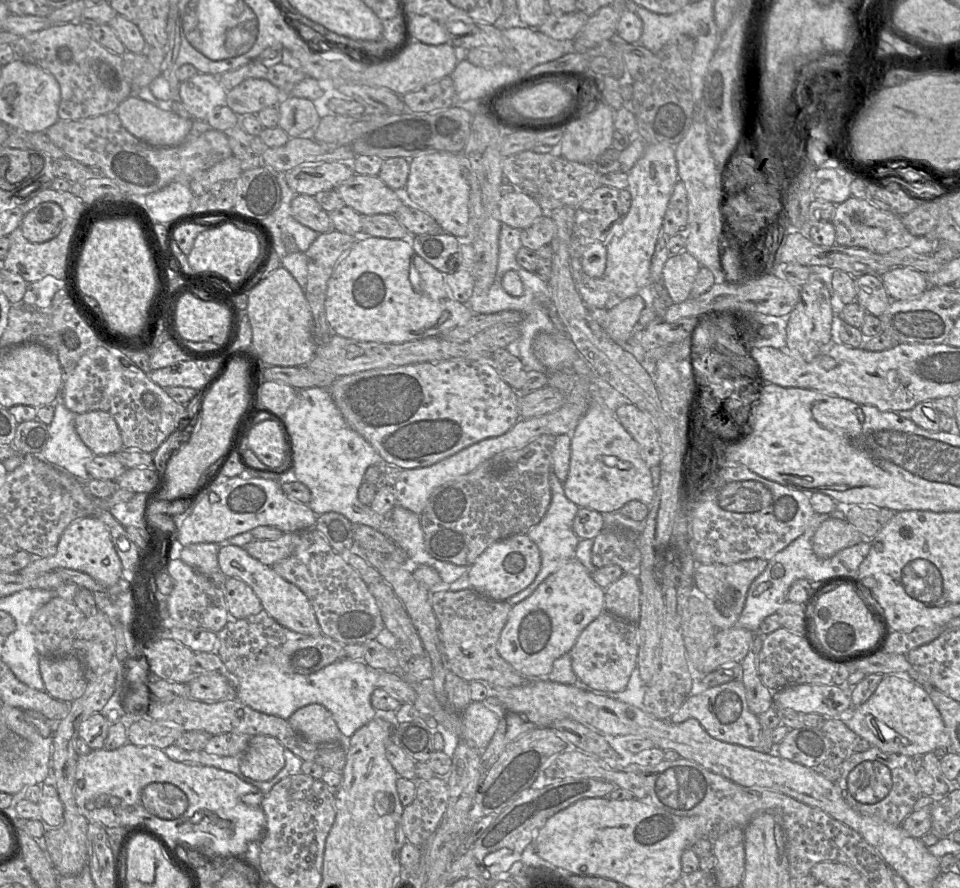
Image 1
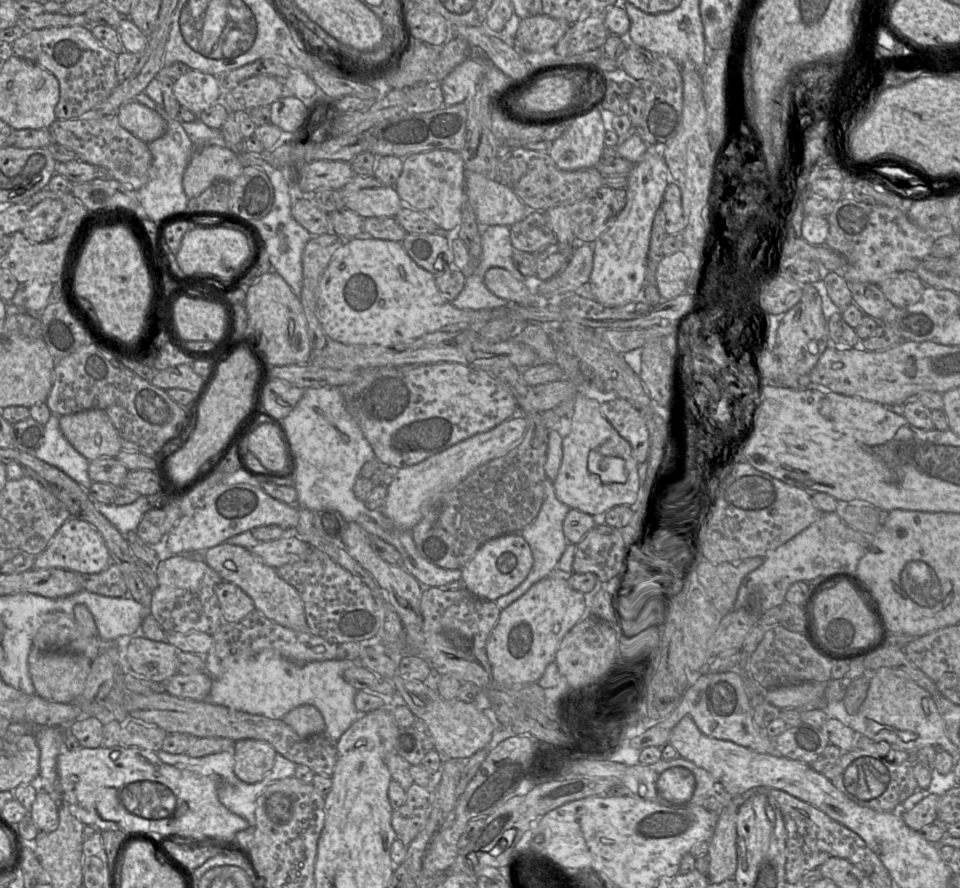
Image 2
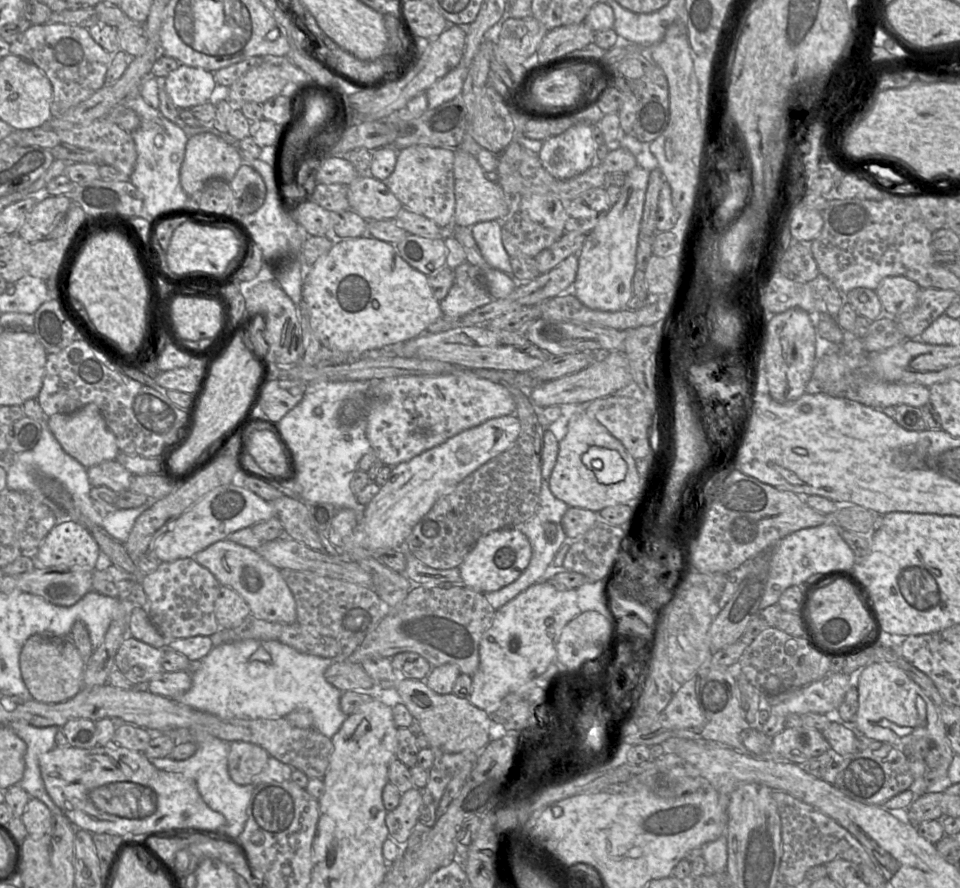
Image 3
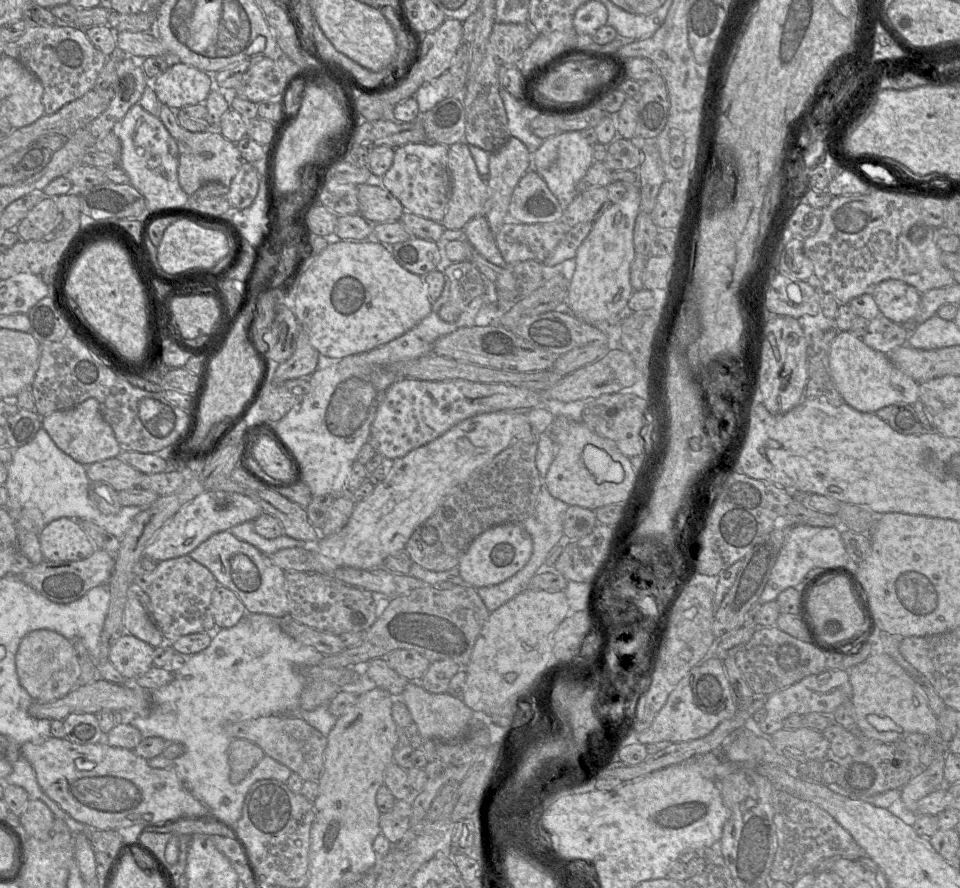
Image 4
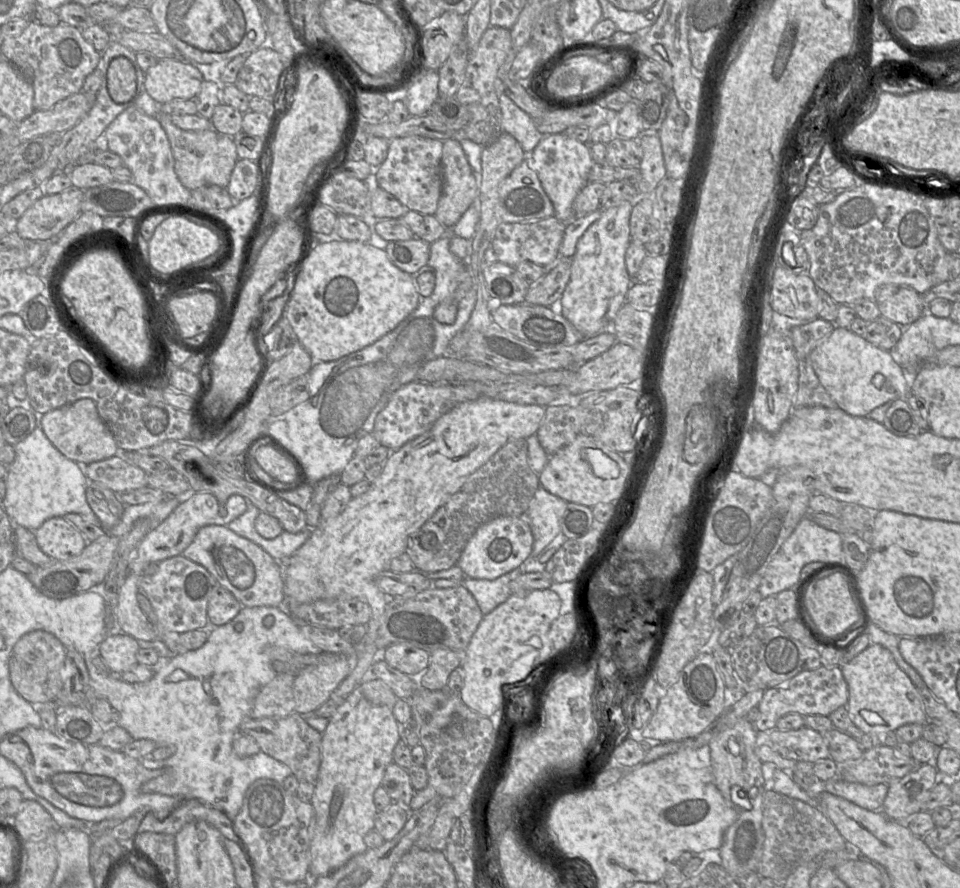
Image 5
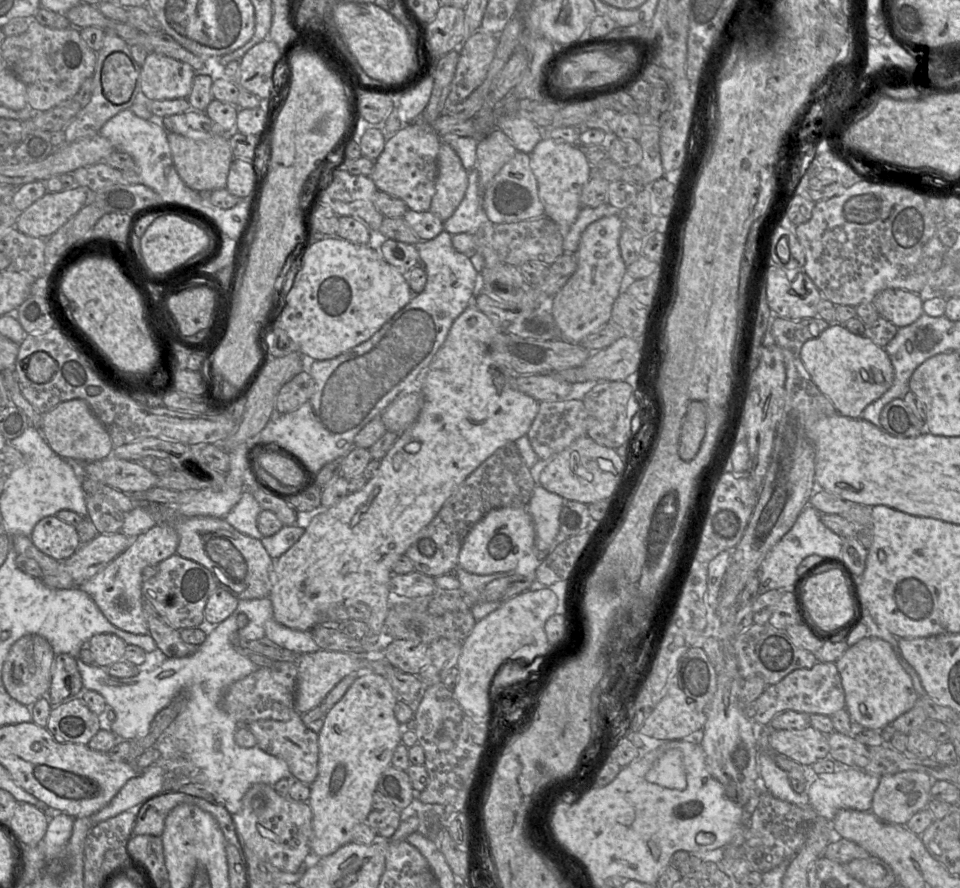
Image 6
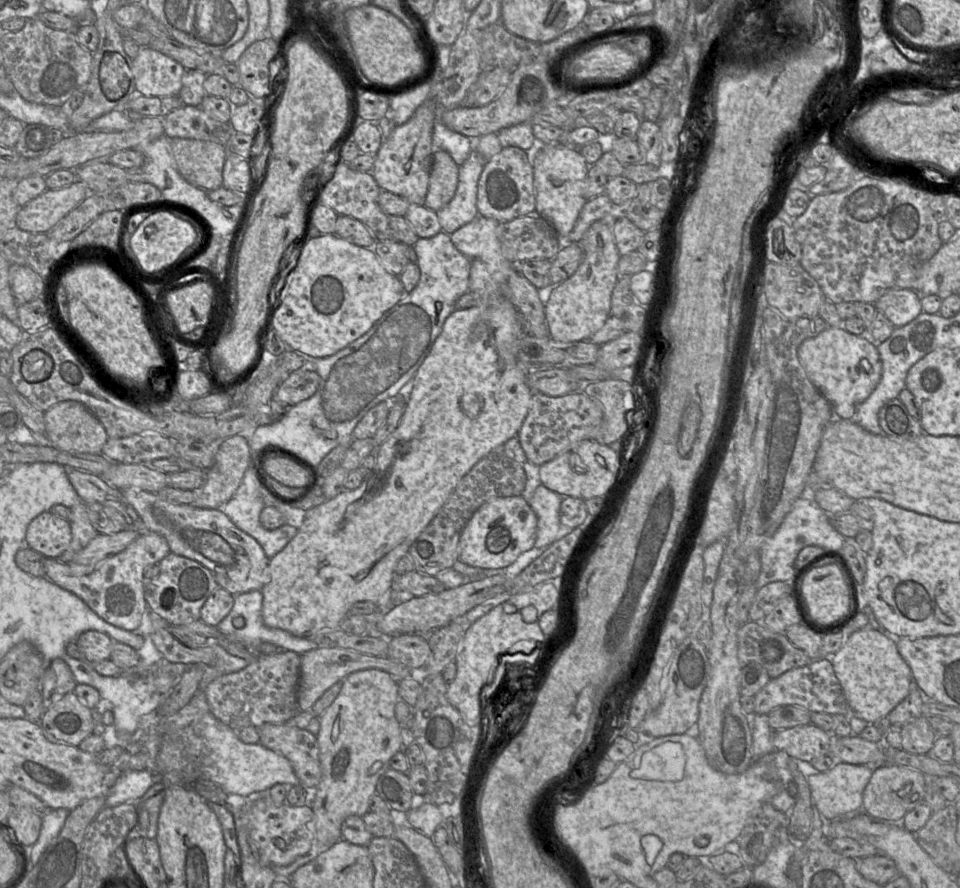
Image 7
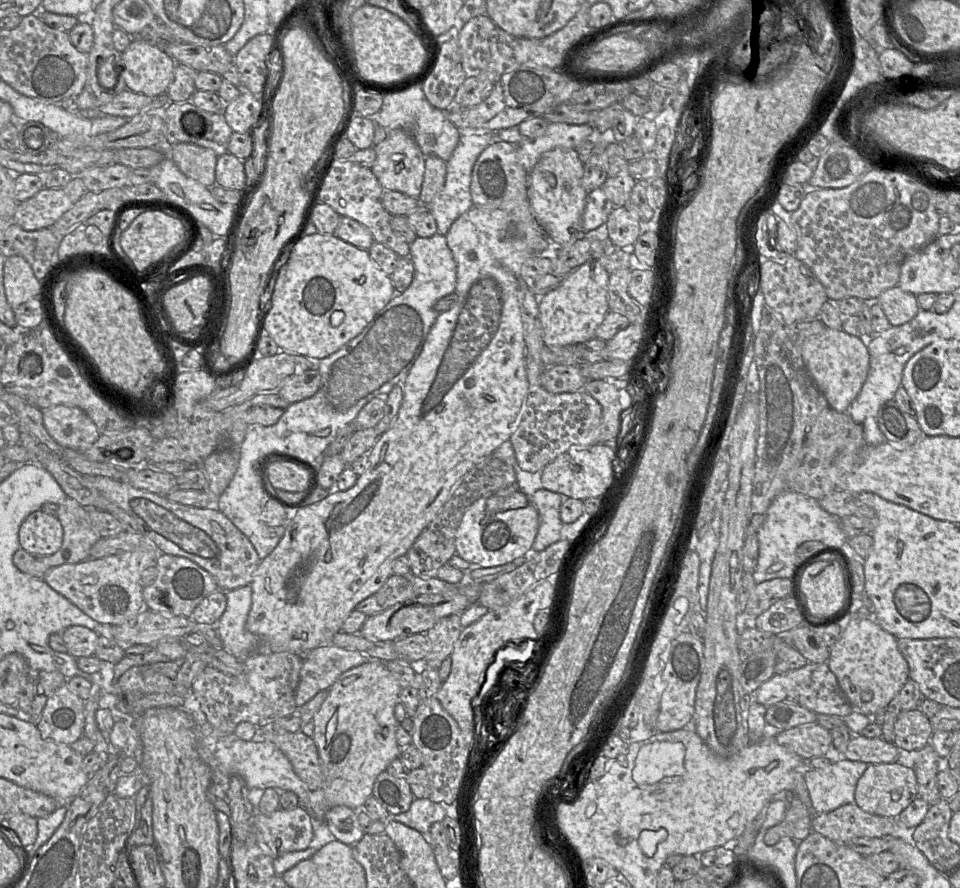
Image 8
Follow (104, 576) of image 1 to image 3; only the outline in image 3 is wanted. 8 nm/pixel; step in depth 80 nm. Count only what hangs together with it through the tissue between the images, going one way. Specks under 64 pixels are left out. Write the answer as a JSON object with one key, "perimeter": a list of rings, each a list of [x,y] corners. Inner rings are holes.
{"perimeter":[[[75,521],[56,524],[36,552],[36,568],[58,565],[95,569],[102,554],[92,534]]]}

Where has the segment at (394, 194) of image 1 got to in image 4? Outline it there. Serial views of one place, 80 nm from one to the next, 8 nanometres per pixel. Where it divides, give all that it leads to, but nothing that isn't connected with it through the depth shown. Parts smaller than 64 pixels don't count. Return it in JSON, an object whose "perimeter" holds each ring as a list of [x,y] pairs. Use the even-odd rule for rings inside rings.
{"perimeter":[[[379,179],[357,185],[359,213],[369,223],[399,221],[405,211],[401,202],[380,183]]]}

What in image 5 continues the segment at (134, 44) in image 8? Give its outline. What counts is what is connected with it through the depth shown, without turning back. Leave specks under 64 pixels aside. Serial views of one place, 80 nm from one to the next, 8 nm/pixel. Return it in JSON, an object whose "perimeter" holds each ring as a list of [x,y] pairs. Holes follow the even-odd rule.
{"perimeter":[[[160,59],[145,73],[144,89],[159,104],[195,99],[204,78],[194,63]]]}

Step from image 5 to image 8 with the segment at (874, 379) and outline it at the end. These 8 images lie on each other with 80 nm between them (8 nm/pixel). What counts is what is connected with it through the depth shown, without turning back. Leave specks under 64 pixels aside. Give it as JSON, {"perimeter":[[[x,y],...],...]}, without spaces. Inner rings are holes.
{"perimeter":[[[830,328],[803,343],[802,359],[806,370],[829,406],[838,412],[847,412],[867,378],[870,365],[867,343],[867,340],[849,335],[844,330]]]}

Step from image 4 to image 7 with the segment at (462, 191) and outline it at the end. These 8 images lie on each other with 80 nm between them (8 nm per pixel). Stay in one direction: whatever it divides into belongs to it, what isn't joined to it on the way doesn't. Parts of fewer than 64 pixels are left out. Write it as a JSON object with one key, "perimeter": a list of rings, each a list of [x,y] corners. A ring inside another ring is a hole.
{"perimeter":[[[434,147],[433,163],[424,205],[433,211],[439,211],[446,206],[455,195],[458,178],[459,165],[448,152]]]}

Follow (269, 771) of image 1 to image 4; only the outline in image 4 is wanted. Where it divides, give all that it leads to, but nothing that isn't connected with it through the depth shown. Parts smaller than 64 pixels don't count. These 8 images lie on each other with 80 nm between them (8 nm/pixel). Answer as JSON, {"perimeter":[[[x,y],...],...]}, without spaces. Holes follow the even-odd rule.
{"perimeter":[[[233,739],[228,749],[231,783],[241,782],[264,756],[263,749],[255,743],[246,739]]]}

